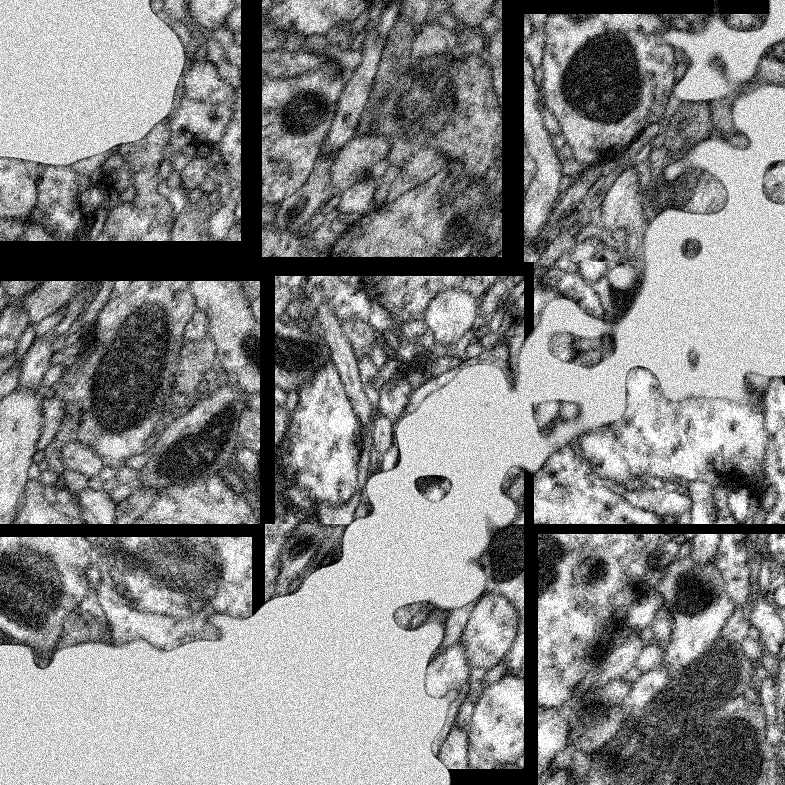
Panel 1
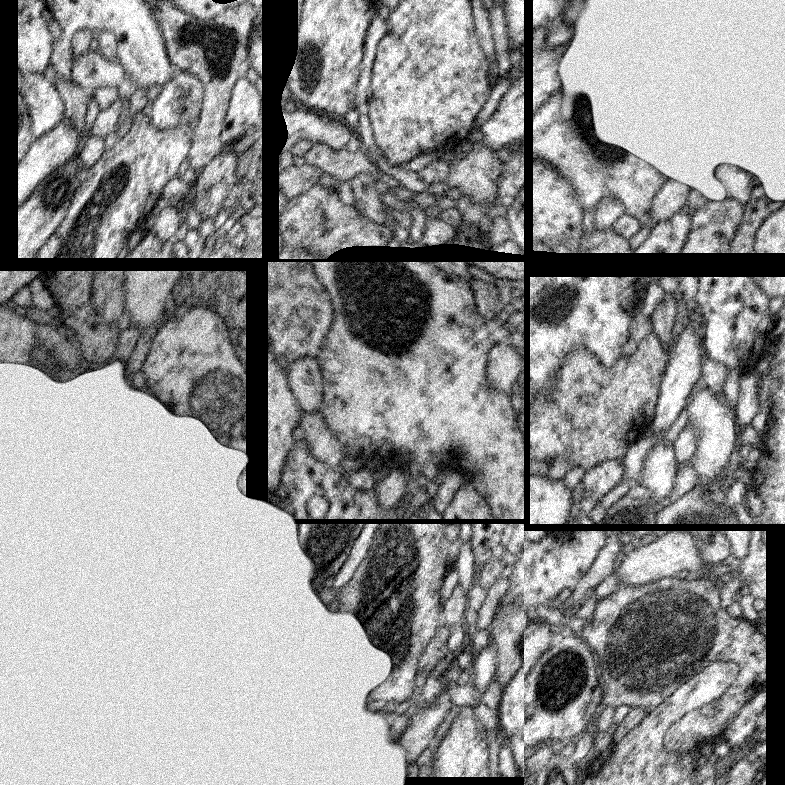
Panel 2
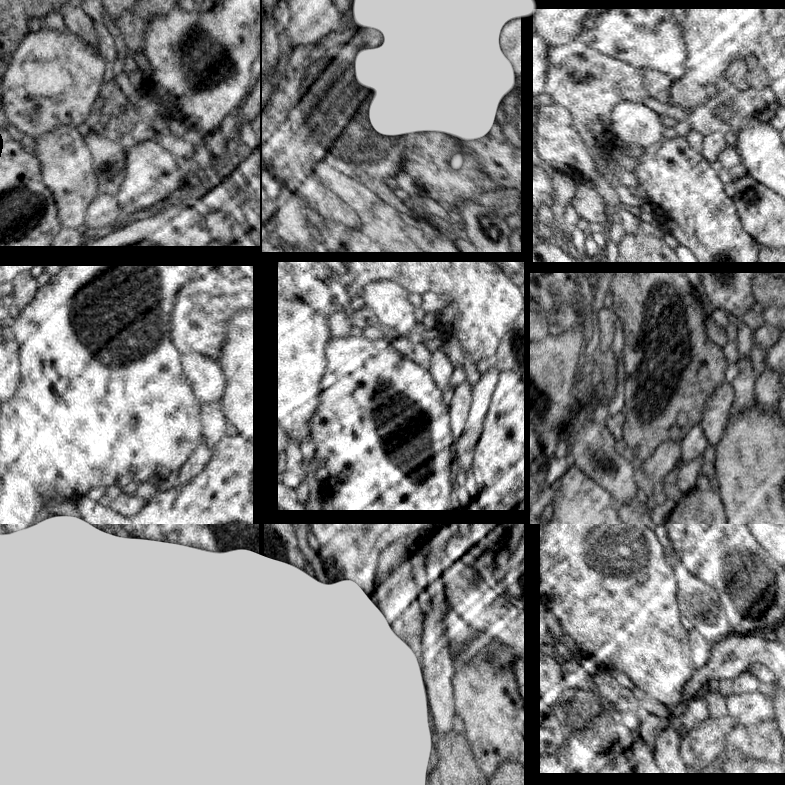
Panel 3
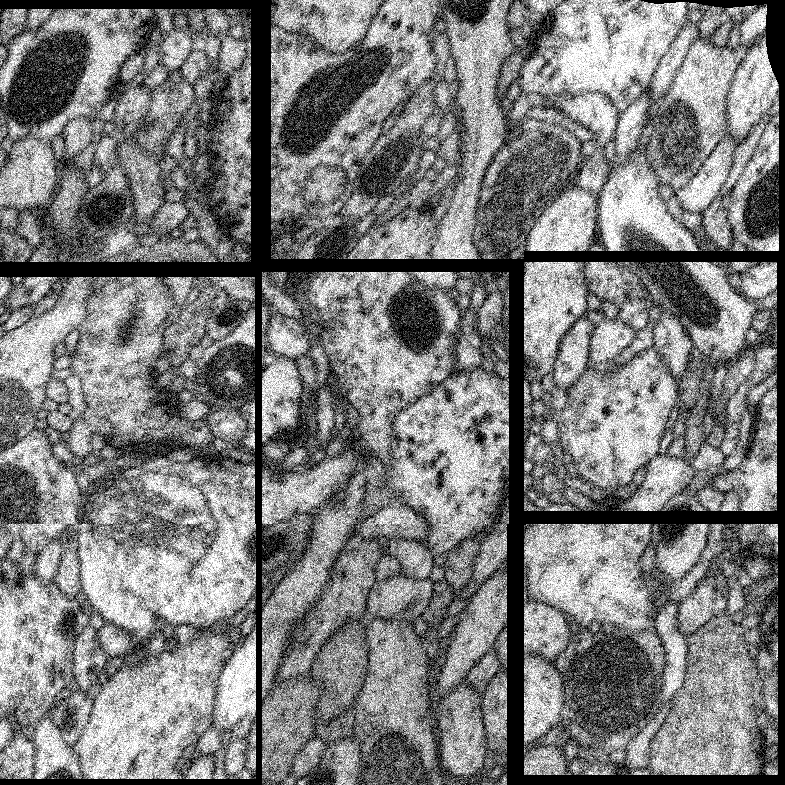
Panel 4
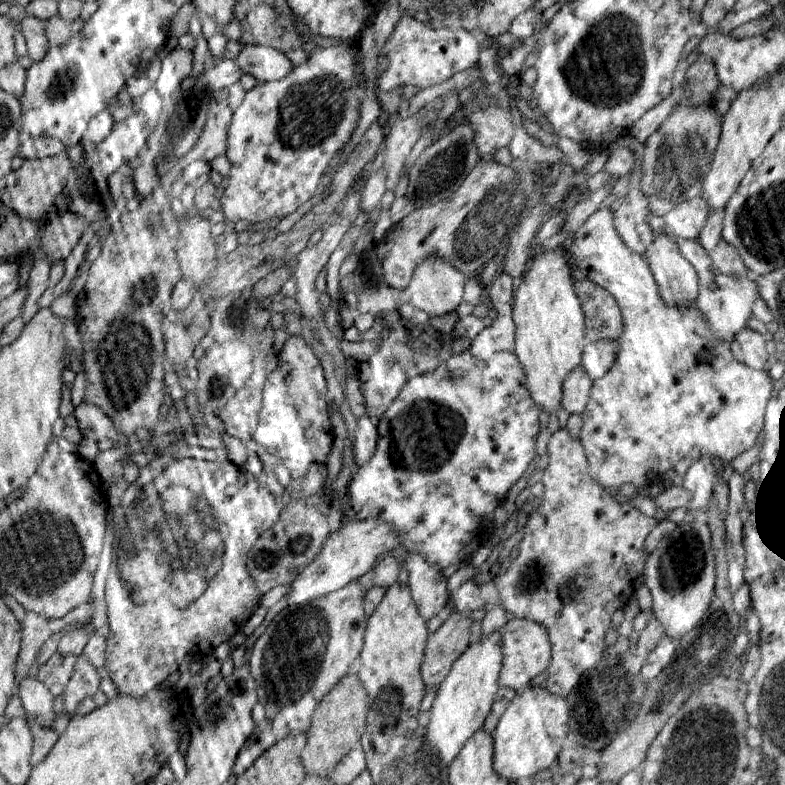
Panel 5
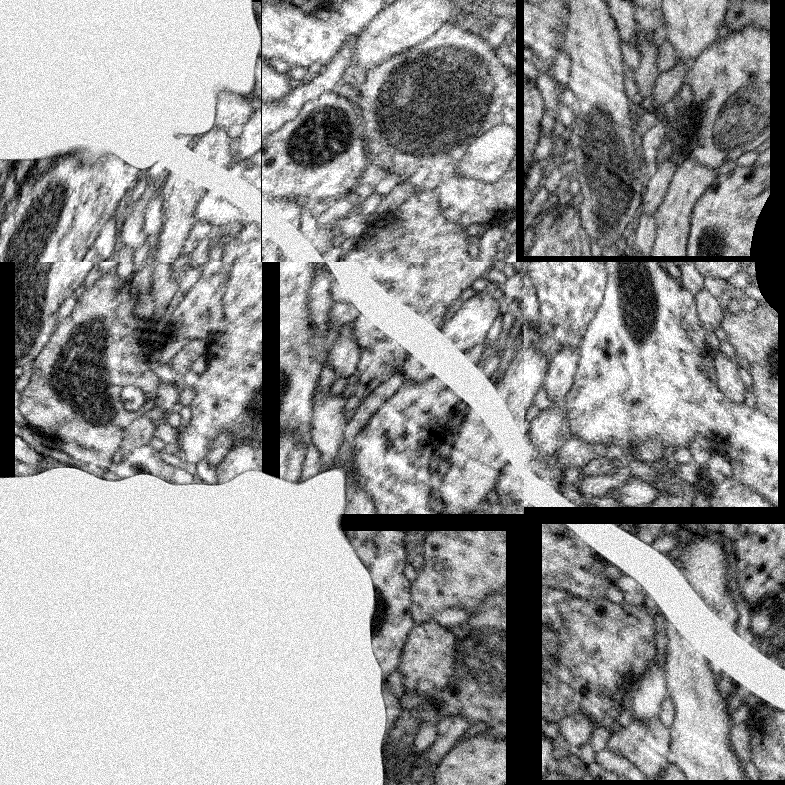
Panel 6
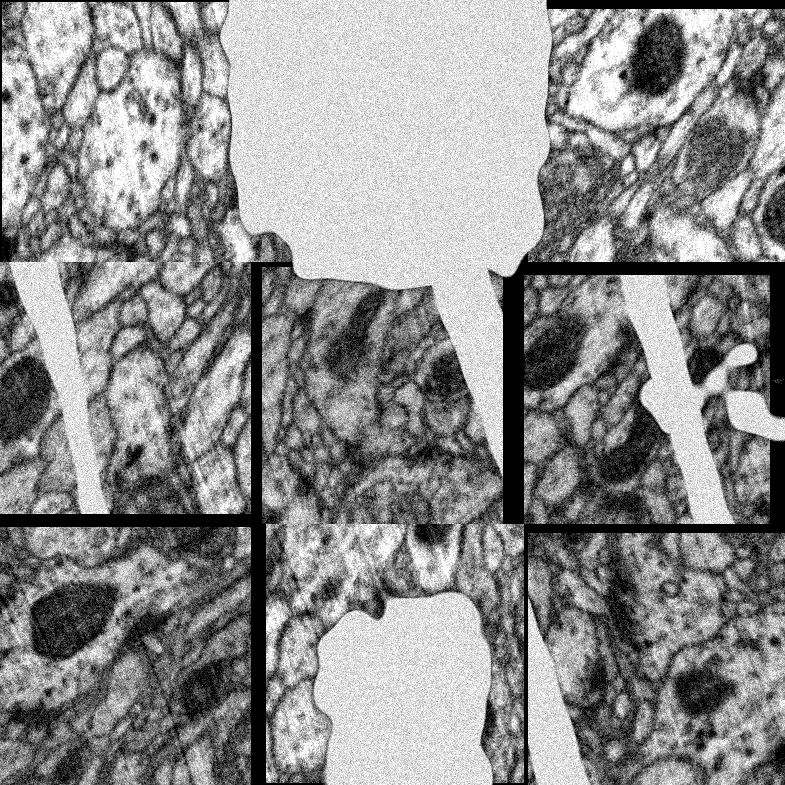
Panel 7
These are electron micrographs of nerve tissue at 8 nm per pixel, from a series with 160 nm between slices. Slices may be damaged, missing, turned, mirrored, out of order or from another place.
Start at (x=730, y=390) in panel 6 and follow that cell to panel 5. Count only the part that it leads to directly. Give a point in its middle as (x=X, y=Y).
(x=749, y=348)

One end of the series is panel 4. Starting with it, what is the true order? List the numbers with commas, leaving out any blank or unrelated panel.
4, 7, 5, 1, 3, 2, 6

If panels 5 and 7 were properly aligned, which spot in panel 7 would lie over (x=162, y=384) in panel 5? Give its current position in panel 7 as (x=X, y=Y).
(x=373, y=389)

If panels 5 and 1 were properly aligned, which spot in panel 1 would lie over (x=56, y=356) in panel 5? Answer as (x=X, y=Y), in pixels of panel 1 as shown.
(x=60, y=385)

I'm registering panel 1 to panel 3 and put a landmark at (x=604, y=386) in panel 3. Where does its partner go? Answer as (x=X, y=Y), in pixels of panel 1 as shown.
(x=188, y=396)

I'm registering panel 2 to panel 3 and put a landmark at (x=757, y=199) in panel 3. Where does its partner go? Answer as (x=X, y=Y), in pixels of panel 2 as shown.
(x=57, y=189)

